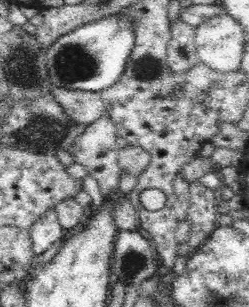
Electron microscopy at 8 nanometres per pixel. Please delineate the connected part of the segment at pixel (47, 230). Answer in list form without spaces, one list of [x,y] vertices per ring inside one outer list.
[[[49,207],[45,214],[31,225],[30,233],[35,255],[45,252],[57,240],[67,238],[56,215],[55,207]]]

